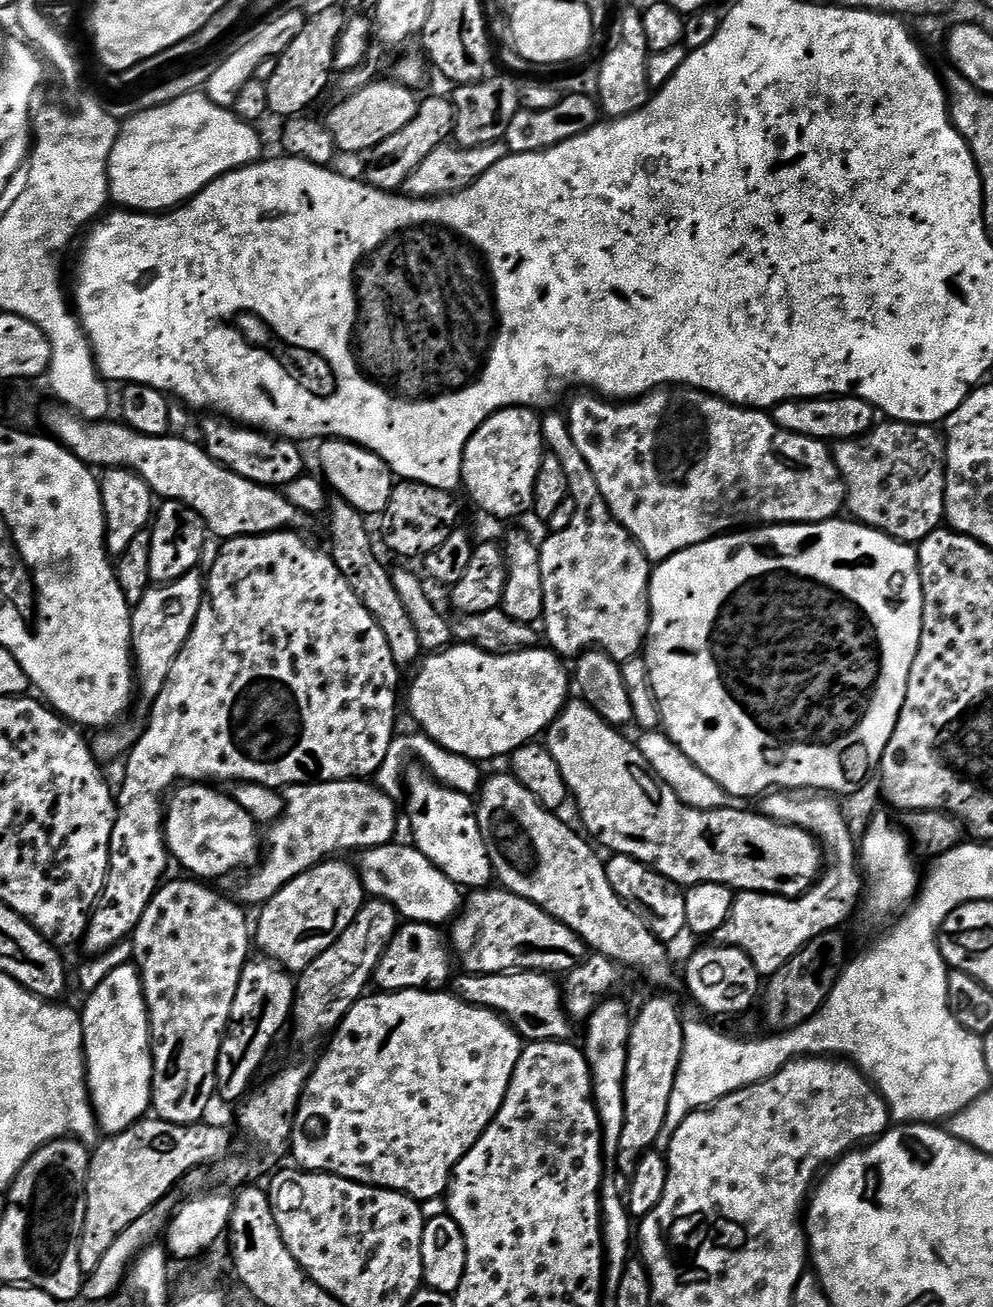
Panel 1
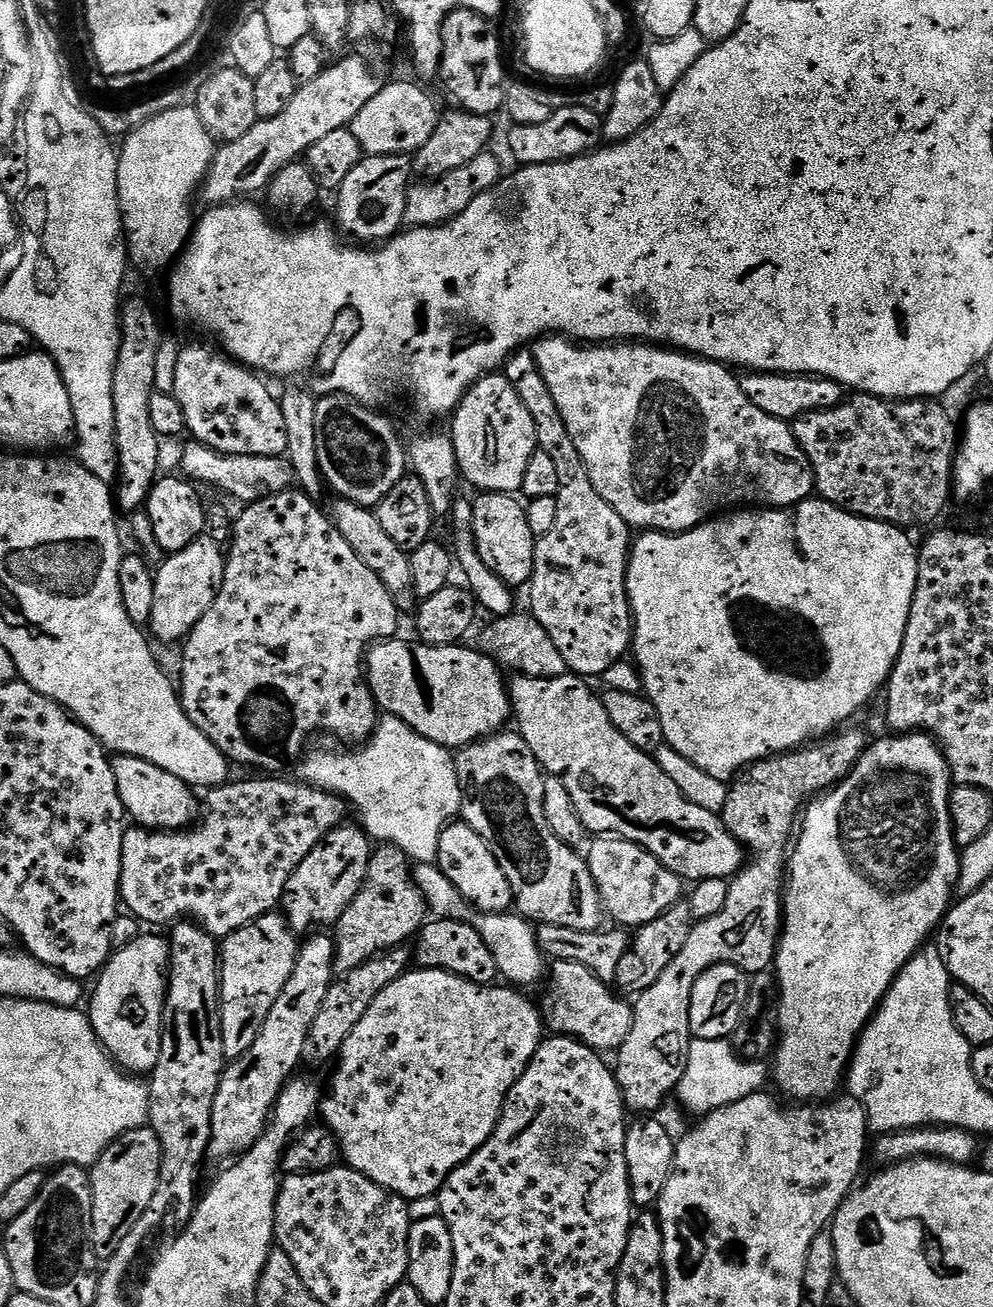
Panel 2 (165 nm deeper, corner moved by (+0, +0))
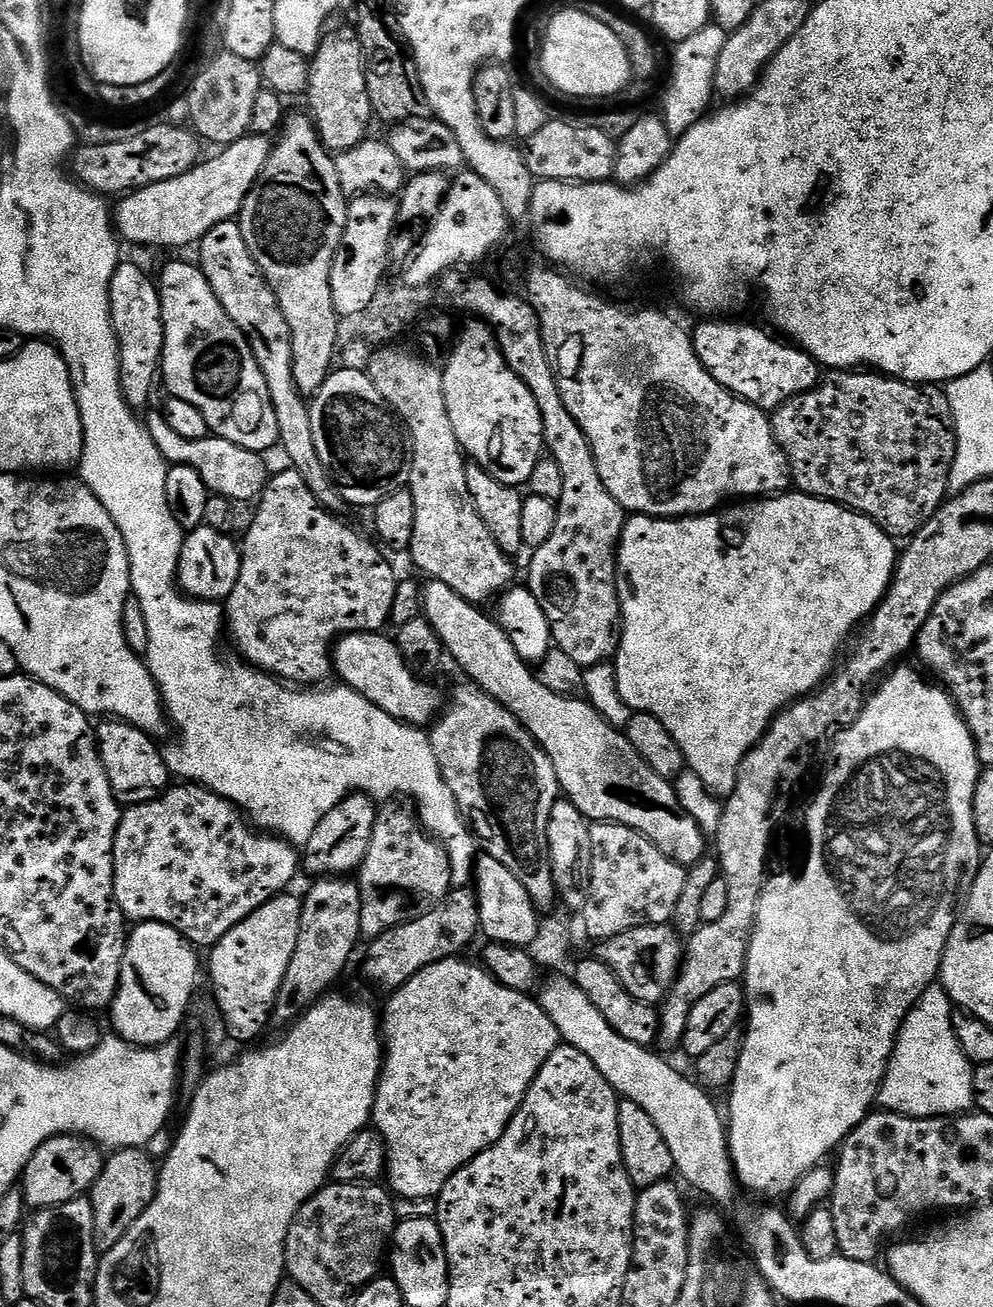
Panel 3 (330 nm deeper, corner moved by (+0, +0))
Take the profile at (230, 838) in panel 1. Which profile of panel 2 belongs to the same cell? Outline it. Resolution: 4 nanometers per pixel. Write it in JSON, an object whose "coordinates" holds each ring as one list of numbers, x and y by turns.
{"coordinates":[[117,755,112,760,112,769,120,801,127,819,133,825,179,833,181,830,191,829,197,823,202,804,201,801,196,801,197,793,186,782,182,782,182,778,174,778,174,774,166,774,162,766,154,766,154,762,133,756]]}

